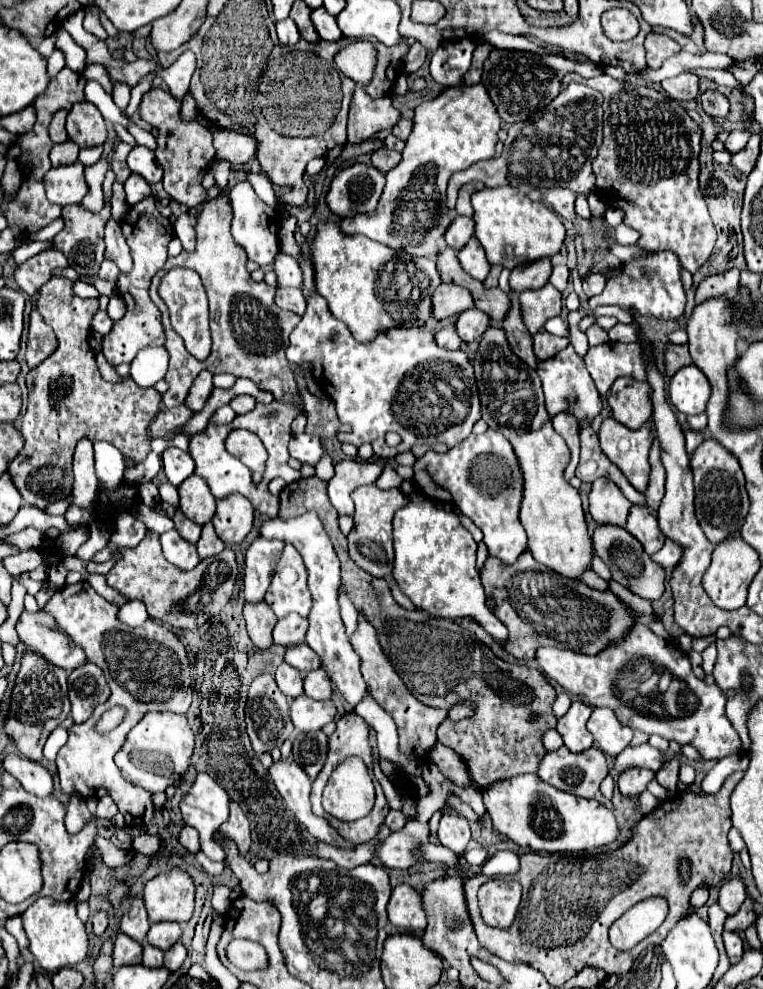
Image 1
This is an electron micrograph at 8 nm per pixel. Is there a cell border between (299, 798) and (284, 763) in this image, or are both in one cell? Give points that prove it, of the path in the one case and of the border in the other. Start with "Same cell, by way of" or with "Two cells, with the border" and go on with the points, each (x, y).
Same cell, by way of (290, 781)

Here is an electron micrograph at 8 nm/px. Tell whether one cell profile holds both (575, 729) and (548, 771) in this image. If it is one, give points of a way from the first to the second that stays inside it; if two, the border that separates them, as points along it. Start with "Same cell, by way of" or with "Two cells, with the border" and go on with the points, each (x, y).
Two cells, with the border (563, 745), (567, 746), (569, 750), (572, 750), (576, 753), (589, 749), (591, 748), (591, 746), (595, 745)

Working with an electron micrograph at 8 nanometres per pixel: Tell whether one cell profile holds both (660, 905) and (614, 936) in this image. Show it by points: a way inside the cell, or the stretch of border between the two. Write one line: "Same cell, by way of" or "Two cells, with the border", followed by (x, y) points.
Same cell, by way of (620, 938)

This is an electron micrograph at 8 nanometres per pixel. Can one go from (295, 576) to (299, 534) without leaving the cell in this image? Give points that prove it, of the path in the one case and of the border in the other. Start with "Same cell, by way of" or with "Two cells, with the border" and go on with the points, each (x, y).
Two cells, with the border (286, 544), (292, 544), (295, 547), (295, 550), (301, 555), (307, 571), (307, 586), (312, 598), (311, 611), (307, 618)

